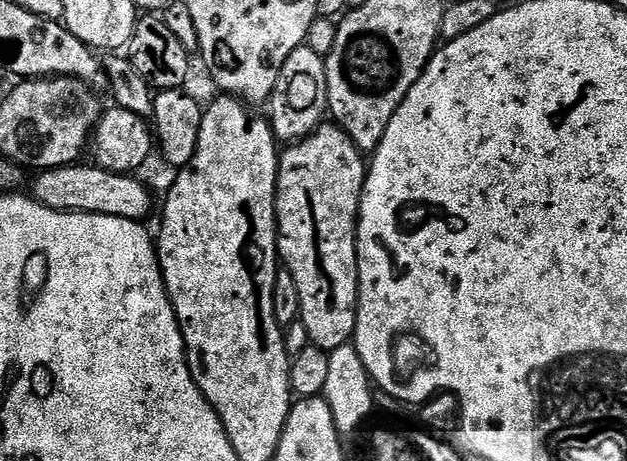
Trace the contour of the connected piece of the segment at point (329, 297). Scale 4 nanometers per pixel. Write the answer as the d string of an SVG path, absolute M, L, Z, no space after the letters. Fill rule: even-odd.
M334 123L320 125L302 141L288 144L279 155L275 188L275 223L279 230L277 253L282 264L293 275L301 322L308 332L310 344L318 349L336 349L348 344L355 335L359 314L359 252L355 243L367 170L364 154L352 143L349 135Z

